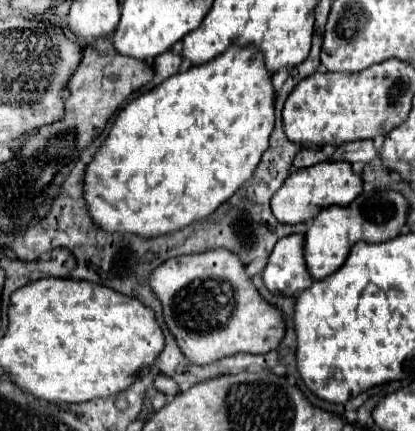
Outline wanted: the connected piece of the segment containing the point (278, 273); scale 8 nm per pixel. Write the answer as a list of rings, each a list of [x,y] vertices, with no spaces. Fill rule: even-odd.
[[[292,234],[276,242],[268,266],[264,270],[264,284],[270,292],[294,296],[312,284],[312,276],[304,260],[304,234]]]

